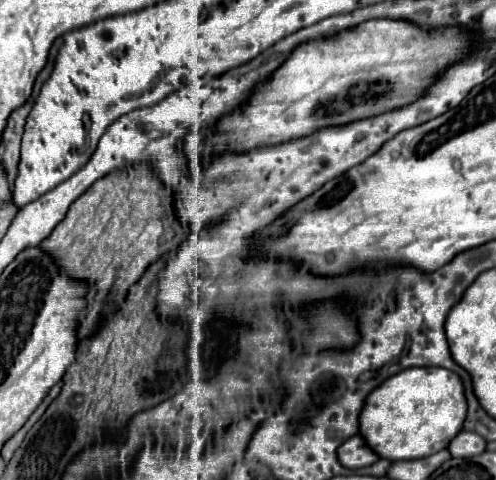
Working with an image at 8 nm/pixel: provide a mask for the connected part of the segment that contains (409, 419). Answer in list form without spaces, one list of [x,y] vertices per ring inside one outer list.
[[[407,368],[381,382],[373,394],[365,398],[359,414],[359,434],[379,458],[391,462],[413,460],[445,450],[461,432],[461,422],[465,422],[461,378],[445,368]]]

